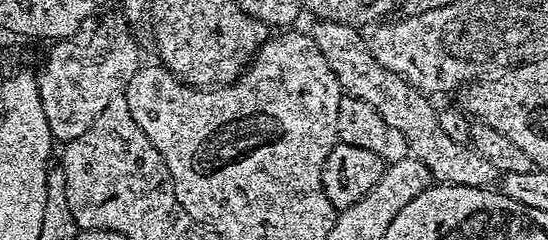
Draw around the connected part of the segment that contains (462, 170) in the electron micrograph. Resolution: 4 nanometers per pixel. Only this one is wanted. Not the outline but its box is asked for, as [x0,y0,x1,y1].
[313,21,497,189]

